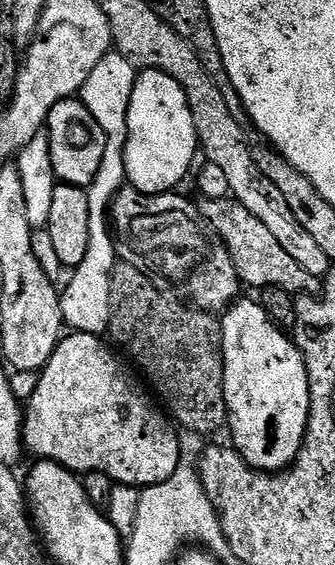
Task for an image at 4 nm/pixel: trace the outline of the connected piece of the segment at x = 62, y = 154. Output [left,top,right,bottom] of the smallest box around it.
[46,97,109,189]

